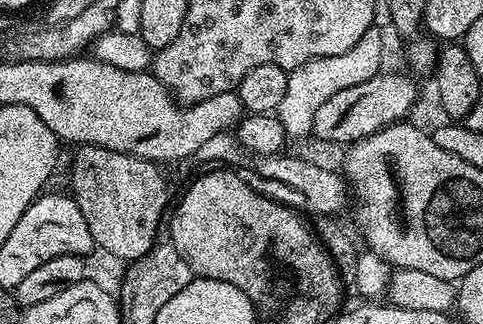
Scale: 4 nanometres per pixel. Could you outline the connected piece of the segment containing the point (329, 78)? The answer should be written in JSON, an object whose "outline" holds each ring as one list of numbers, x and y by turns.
{"outline":[[373,26,345,50,343,54,330,54,330,58,314,58,302,66,291,69,286,82,286,94,282,97,282,106,278,115,284,127,285,137,308,136,312,130,314,114,318,114,318,106,326,102,326,98,338,94,338,90,346,90,346,86,354,86,358,82,366,82,366,78,374,78,385,67,384,36]]}

